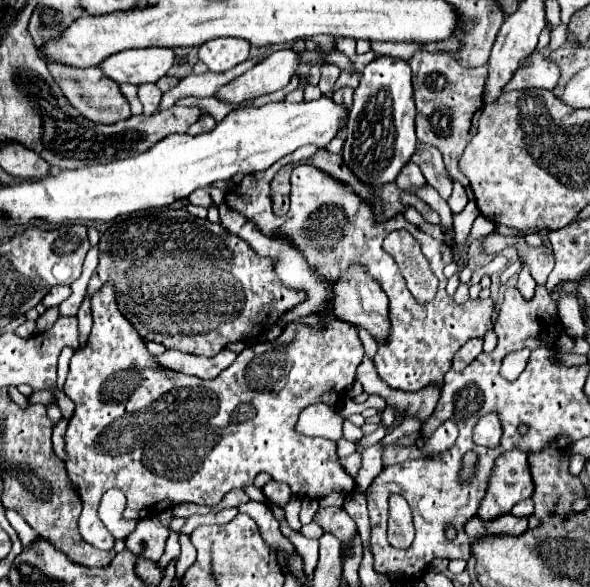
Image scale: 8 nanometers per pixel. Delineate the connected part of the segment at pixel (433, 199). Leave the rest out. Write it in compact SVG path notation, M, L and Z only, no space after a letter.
M426 185L426 187L422 187L422 189L414 191L414 193L416 193L416 197L424 199L424 203L428 203L432 209L438 211L438 215L440 215L440 219L442 219L442 223L440 223L442 229L448 229L448 227L452 225L452 213L450 213L450 207L448 207L448 203L438 195L438 191L436 191L434 187Z

